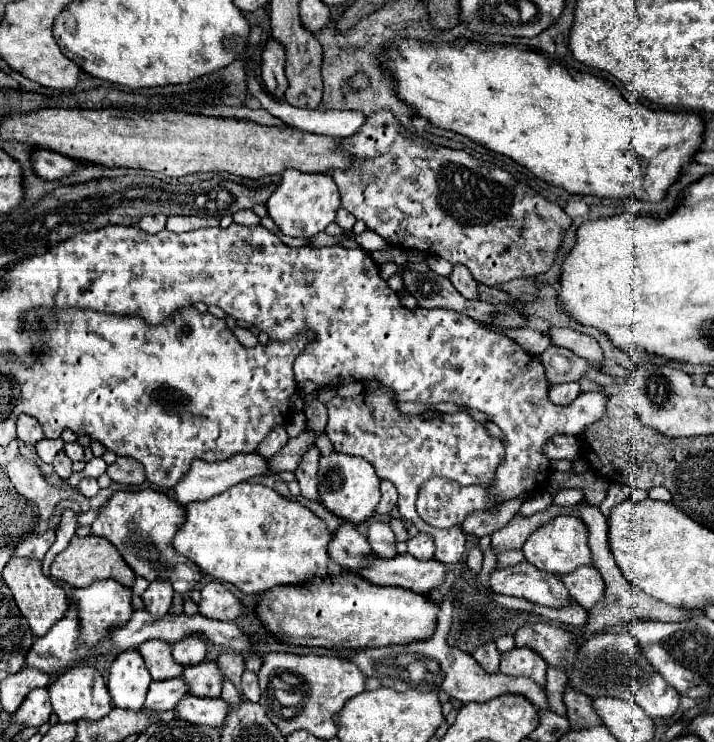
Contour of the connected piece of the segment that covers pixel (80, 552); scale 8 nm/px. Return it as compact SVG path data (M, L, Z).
M74 535L70 545L64 551L60 551L56 555L54 563L50 565L50 575L54 579L60 579L60 581L72 585L72 587L88 587L90 583L100 581L100 579L116 579L124 587L132 587L136 581L134 571L122 561L116 547L110 545L110 541L96 537L96 535L86 535L86 537Z

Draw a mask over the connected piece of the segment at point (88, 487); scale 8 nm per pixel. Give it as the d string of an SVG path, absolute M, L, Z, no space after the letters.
M84 477L84 479L80 481L80 485L78 485L78 491L80 491L84 497L92 499L92 497L96 497L96 495L98 495L100 487L98 487L98 483L96 483L96 479L94 479L94 477Z

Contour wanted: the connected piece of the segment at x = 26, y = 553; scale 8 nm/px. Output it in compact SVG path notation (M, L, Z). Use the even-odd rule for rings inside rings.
M46 531L44 535L30 535L30 537L16 543L12 555L16 555L16 557L34 557L34 559L42 561L46 551L52 547L54 539L56 539L54 531Z

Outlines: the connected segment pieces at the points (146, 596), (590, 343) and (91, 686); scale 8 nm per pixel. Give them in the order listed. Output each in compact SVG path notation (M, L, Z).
M160 581L160 583L150 583L150 587L142 593L142 601L144 601L144 609L150 611L150 615L154 615L154 619L162 619L162 615L166 615L170 603L172 603L172 585L168 581Z
M550 327L548 329L548 337L550 337L552 345L566 347L566 349L574 351L578 357L586 359L596 369L604 367L602 349L600 349L600 345L592 337L582 335L578 331L572 331L572 329L558 329L558 327Z
M74 665L68 667L56 681L54 685L48 689L50 691L50 701L52 701L52 709L58 715L58 719L62 723L68 721L96 721L102 719L110 713L112 709L112 699L108 695L108 687L102 679L102 675L92 667L92 665Z

